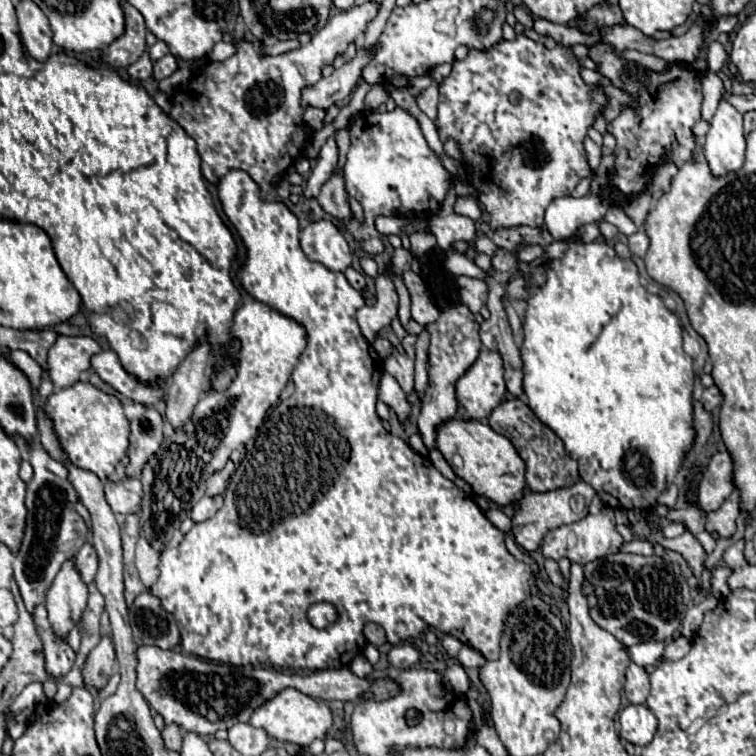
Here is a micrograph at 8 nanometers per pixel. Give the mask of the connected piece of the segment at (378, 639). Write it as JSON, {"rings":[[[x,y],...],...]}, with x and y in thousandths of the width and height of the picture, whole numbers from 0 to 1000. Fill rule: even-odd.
{"rings":[[[496,824],[483,827],[483,843],[485,843],[488,851],[493,851],[493,853],[499,853],[499,856],[504,856],[507,851],[512,851],[509,835],[507,835],[501,827],[496,827]]]}

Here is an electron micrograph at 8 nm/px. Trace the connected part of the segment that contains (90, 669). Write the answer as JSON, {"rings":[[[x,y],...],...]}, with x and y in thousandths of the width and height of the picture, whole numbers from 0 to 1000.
{"rings":[[[142,837],[134,840],[131,853],[118,864],[112,882],[110,882],[110,898],[112,903],[123,906],[126,911],[134,911],[147,890],[147,882],[152,877],[152,858],[149,858],[149,848]]]}

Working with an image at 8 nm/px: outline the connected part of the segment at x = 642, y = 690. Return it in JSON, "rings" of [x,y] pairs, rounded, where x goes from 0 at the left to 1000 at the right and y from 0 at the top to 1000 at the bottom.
{"rings":[[[835,877],[829,885],[829,901],[827,901],[827,922],[835,930],[853,930],[858,917],[858,893],[853,885],[840,885]]]}

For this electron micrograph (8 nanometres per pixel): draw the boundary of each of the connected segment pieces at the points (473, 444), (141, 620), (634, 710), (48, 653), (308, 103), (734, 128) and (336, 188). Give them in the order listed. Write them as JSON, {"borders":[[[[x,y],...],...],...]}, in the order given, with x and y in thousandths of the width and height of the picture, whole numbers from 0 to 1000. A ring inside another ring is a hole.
{"borders":[[[[594,554],[578,565],[578,594],[599,618],[602,628],[615,634],[631,655],[639,655],[657,668],[671,668],[692,657],[694,647],[694,612],[684,602],[676,583],[655,573],[647,562],[636,557]],[[610,604],[610,615],[607,615]]],[[[187,784],[171,803],[171,824],[179,853],[205,853],[229,858],[237,853],[237,829],[226,811],[221,811],[210,792],[200,784]]],[[[829,933],[819,946],[819,956],[819,975],[845,988],[861,983],[869,967],[869,951],[853,933]]],[[[57,832],[54,845],[60,853],[60,888],[62,888],[62,893],[67,893],[67,896],[89,893],[97,882],[97,874],[99,874],[97,858],[86,848],[75,845],[67,832]]],[[[472,65],[472,75],[456,83],[451,91],[443,91],[435,102],[422,104],[417,112],[409,112],[398,123],[401,142],[435,144],[443,136],[454,136],[462,131],[467,115],[472,115],[478,104],[480,89],[491,81],[491,70]]],[[[959,131],[951,136],[948,149],[940,157],[930,202],[943,234],[956,234],[980,224],[985,216],[983,152]]],[[[440,229],[438,237],[427,245],[419,266],[430,276],[433,284],[438,284],[446,292],[462,292],[464,290],[464,276],[459,269],[459,253],[454,242],[451,229]]]]}

